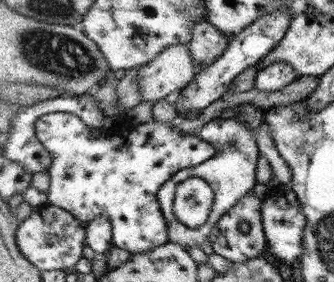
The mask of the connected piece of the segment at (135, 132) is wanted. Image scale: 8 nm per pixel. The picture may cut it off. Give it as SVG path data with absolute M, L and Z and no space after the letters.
M53 113L39 119L37 132L39 139L53 154L54 162L50 168L52 186L49 192L52 205L65 208L84 222L92 222L101 216L107 216L111 224L113 246L131 254L151 251L153 248L169 242L167 219L159 204L158 192L178 171L214 158L215 145L199 135L184 135L176 128L177 122L151 122L134 126L127 118L118 124L115 131L105 133L96 130L84 122L80 116L72 113Z

